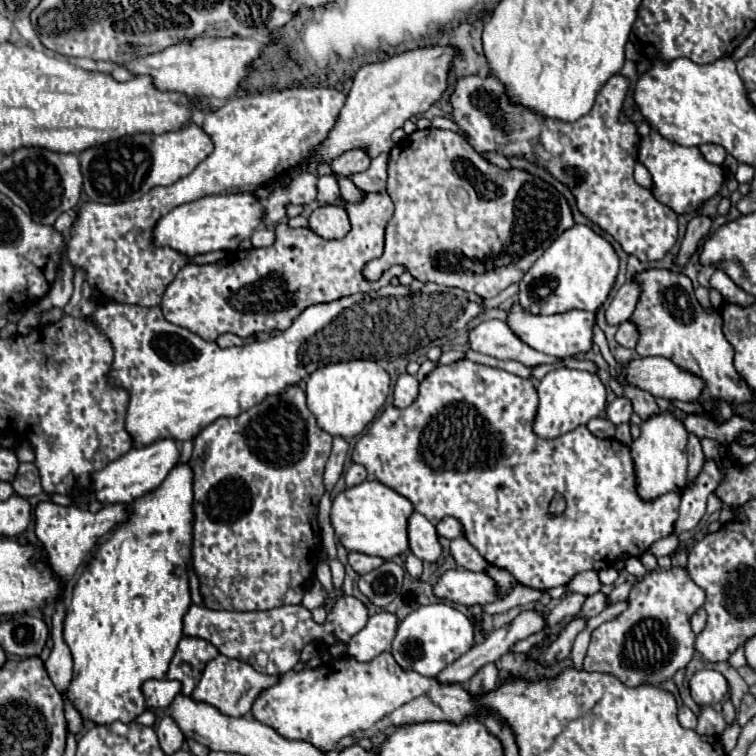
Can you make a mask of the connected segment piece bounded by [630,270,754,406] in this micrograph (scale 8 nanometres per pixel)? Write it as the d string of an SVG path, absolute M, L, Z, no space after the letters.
M648 270L636 274L634 280L642 282L642 294L630 320L638 324L640 340L636 352L640 356L664 356L670 358L684 372L690 372L704 380L700 402L724 400L730 406L754 402L754 392L740 378L732 366L734 350L722 332L720 310L706 310L694 296L692 282L682 272L672 270Z

